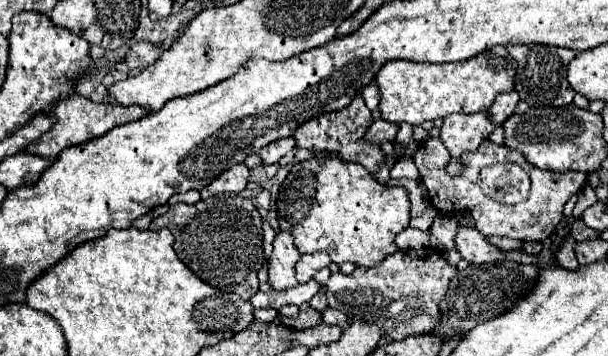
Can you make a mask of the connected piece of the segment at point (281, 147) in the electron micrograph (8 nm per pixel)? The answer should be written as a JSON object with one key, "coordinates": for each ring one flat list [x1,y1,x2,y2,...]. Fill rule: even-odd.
{"coordinates":[[281,138,263,146,263,150,259,150,259,158,263,164,275,164,293,148,295,148,295,138]]}

